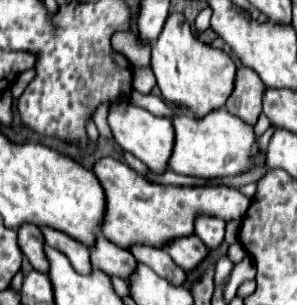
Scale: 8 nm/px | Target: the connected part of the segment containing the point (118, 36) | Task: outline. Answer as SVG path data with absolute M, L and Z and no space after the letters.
M114 32L110 38L110 44L112 44L112 50L118 54L124 54L134 68L150 64L148 54L152 44L142 44L136 32Z

